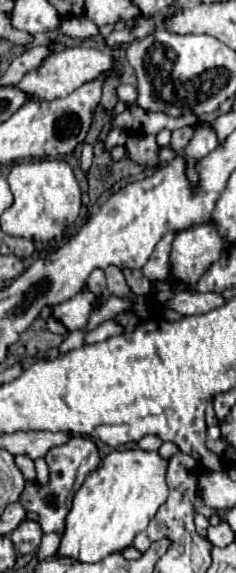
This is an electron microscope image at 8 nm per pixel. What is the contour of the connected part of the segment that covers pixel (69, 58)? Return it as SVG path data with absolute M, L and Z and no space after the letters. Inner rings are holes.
M68 47L64 51L50 53L40 63L40 67L28 71L22 77L22 81L16 85L16 89L20 89L22 93L26 93L28 99L32 99L32 101L52 101L52 99L70 95L82 83L88 83L90 79L96 79L98 73L110 71L110 69L114 69L114 61L110 59L110 55L106 51L88 49L88 47Z

